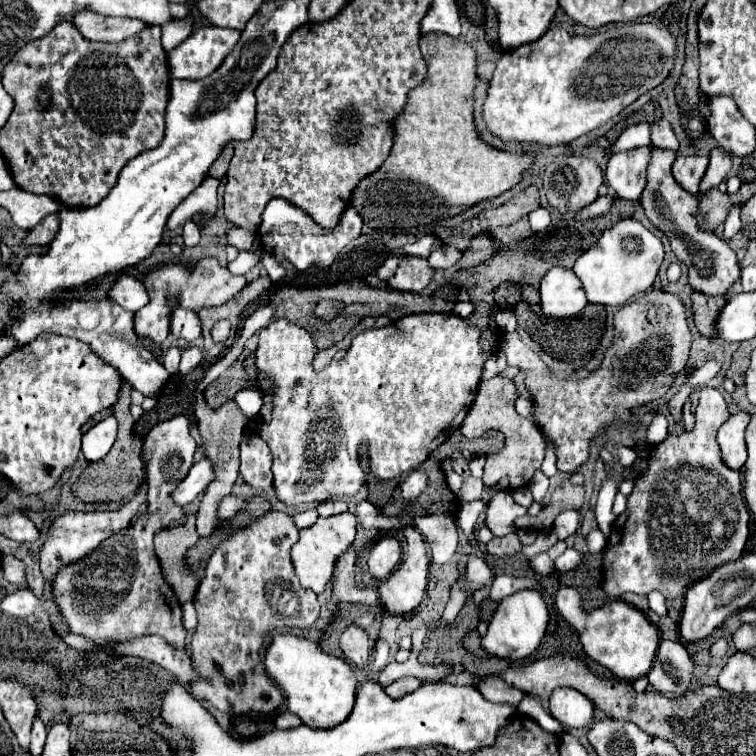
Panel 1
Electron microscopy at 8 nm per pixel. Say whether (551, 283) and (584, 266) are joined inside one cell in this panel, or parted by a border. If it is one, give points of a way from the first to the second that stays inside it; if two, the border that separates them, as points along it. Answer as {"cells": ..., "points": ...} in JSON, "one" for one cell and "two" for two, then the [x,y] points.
{"cells":"two","points":[[572,269],[573,273],[575,273],[575,275],[581,280],[587,299],[590,302]]}

